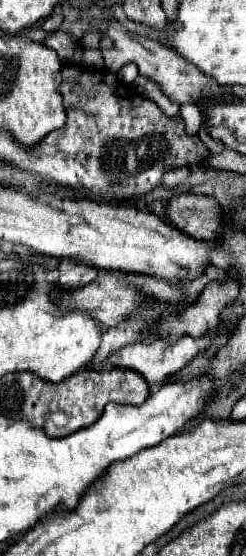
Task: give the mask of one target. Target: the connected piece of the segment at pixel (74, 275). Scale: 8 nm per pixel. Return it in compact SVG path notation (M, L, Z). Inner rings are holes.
M63 259L59 265L59 285L63 289L79 289L97 277L97 269Z

